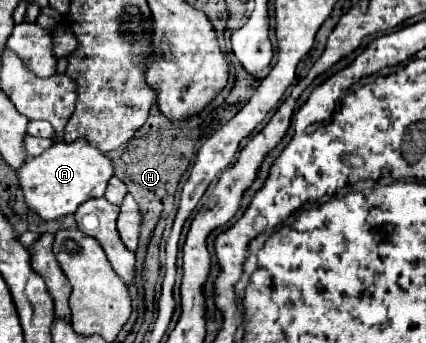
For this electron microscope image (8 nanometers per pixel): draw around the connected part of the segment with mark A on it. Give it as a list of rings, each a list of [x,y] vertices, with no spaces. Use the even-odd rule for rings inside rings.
[[[59,141],[43,155],[29,157],[17,175],[29,209],[33,209],[41,219],[51,221],[75,213],[81,203],[93,197],[103,197],[107,183],[113,177],[113,163],[101,149],[87,141]]]

